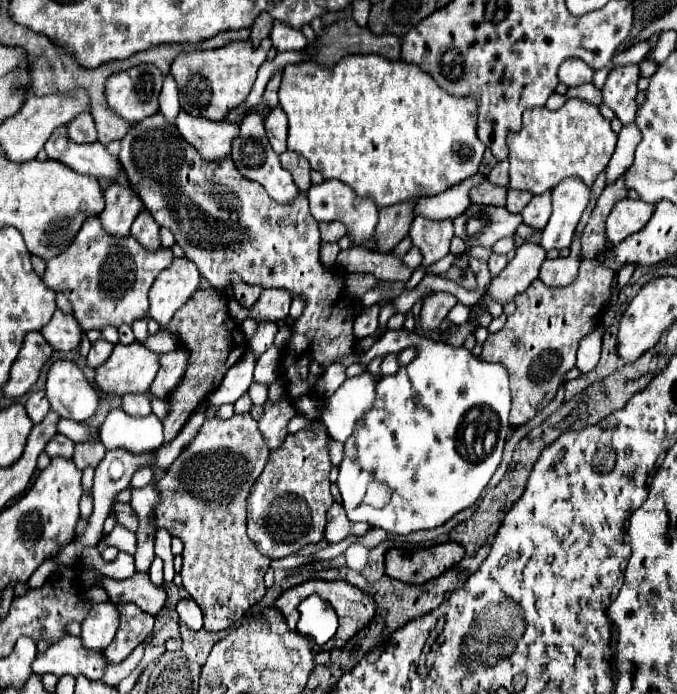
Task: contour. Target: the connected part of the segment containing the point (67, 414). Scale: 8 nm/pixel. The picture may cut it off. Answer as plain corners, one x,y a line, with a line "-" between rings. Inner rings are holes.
57,361
47,373
51,409
71,421
87,421
99,409
99,391
73,361

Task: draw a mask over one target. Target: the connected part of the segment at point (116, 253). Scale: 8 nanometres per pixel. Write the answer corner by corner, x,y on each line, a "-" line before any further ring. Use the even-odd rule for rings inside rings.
99,217
87,219
87,225
81,227
75,241
59,257
47,261
43,281
51,289
65,293
73,305
73,315
79,325
89,329
99,329
121,323
131,325
137,341
149,337
147,321
137,321
147,317
149,309
149,289
155,277
171,263
171,249
159,249
155,253
145,251
133,237
111,237
103,231
-
85,313
85,315
81,315

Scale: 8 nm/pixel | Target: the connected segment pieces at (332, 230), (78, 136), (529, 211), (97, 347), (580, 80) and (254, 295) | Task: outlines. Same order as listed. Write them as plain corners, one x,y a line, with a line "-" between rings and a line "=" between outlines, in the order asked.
321,221
319,223
319,229
321,229
321,239
323,241
331,241
331,243
339,241
347,233
345,225
339,223
339,221
329,221
329,223
327,221
=
79,113
71,123
67,123
67,135
75,143
93,143
97,141
97,131
93,117
89,113
=
551,191
535,195
529,205
521,211
523,221
535,229
543,229
547,225
547,219
551,215
=
105,339
95,341
93,347
91,347
91,351
89,351
89,355
87,355
89,367
99,367
103,361
107,361
107,357
111,355
111,351
113,351
113,345
109,341
105,341
=
567,59
559,67
559,79
567,87
577,87
577,85
583,85
583,83
591,83
593,73
595,71
591,67
587,67
581,59
=
235,281
233,291
235,291
237,301
239,301
245,309
251,309
251,307
255,305
255,301
259,299
259,295
263,293
263,287
259,287
259,285
247,285
247,283
243,283
243,281

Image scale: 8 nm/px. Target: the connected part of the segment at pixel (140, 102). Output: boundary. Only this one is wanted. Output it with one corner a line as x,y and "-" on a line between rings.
137,65
137,67
131,67
127,71
119,71
119,73
113,73
107,77
105,99
107,99
109,109
117,117
121,117
133,125
133,123
139,123
159,111
157,97
159,97
161,85
163,85
163,75
155,65

